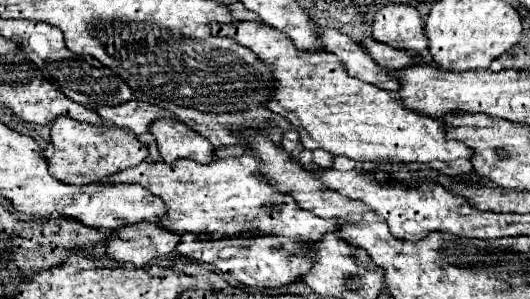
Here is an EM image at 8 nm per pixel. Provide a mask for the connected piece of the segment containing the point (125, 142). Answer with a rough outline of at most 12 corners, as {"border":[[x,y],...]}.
{"border":[[52,121],[50,173],[86,185],[148,155],[116,125]]}

